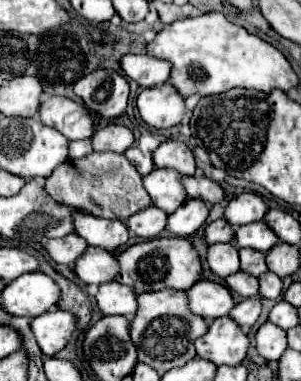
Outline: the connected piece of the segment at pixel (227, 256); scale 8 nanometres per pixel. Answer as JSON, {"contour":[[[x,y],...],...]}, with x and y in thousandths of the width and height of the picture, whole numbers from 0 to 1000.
{"contour":[[[704,640],[691,656],[691,693],[711,719],[731,730],[751,730],[777,714],[797,709],[797,677],[791,677],[791,651],[777,640]]]}

